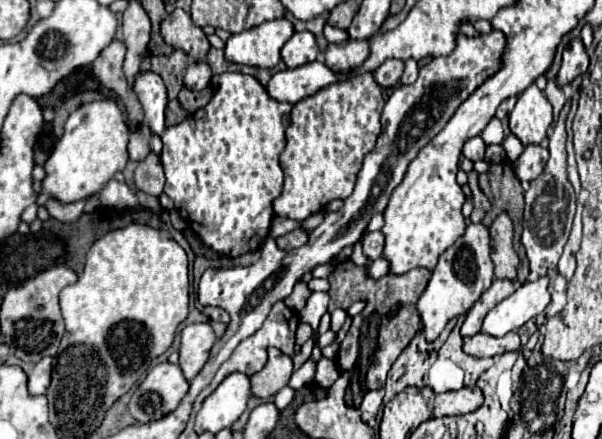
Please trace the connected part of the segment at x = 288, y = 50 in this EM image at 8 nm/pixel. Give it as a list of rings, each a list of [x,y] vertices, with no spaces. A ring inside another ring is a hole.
[[[310,31],[294,33],[286,41],[286,45],[282,47],[282,61],[290,69],[314,61],[316,55],[318,55],[318,45],[316,45],[316,39],[314,39],[314,35]]]

